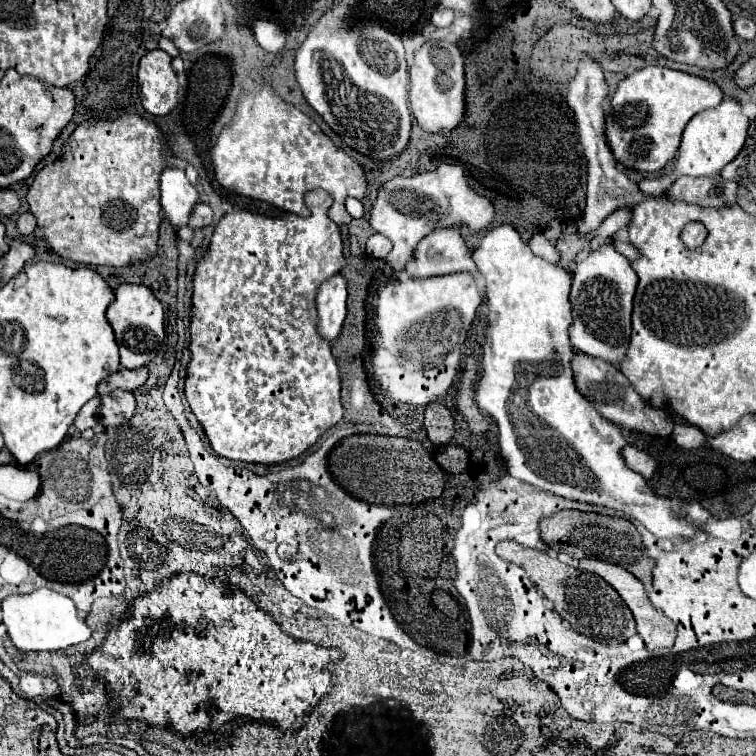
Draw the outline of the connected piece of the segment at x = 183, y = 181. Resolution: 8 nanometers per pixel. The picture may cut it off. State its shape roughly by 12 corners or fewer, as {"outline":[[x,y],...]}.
{"outline":[[185,170],[161,174],[161,206],[173,230],[189,224],[199,192]]}

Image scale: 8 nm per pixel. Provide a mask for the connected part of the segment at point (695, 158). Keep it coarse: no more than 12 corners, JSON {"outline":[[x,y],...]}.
{"outline":[[735,98],[699,112],[675,172],[645,178],[645,194],[677,176],[713,176],[743,148],[749,118]]}

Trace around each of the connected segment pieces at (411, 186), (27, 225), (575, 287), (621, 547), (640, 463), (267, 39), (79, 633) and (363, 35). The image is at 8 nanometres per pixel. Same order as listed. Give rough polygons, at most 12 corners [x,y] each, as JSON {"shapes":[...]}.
{"shapes":[[[459,164],[379,188],[369,224],[401,272],[435,228],[485,232],[493,202]],[[19,214],[17,230],[21,236],[33,234],[35,216]],[[613,240],[573,270],[573,348],[617,364],[637,274]],[[561,510],[539,522],[549,550],[601,558],[647,588],[655,560],[617,516]],[[633,444],[621,450],[625,464],[643,478],[657,470],[649,454]],[[255,20],[253,32],[261,48],[281,52],[285,32],[277,22]],[[49,588],[1,604],[23,652],[91,638],[73,600]],[[335,2],[295,76],[343,142],[375,160],[409,140],[403,40]]]}

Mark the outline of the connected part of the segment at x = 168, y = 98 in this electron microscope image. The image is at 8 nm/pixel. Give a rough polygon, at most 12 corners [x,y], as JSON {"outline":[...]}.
{"outline":[[147,52],[139,62],[141,104],[165,116],[179,102],[171,56]]}

